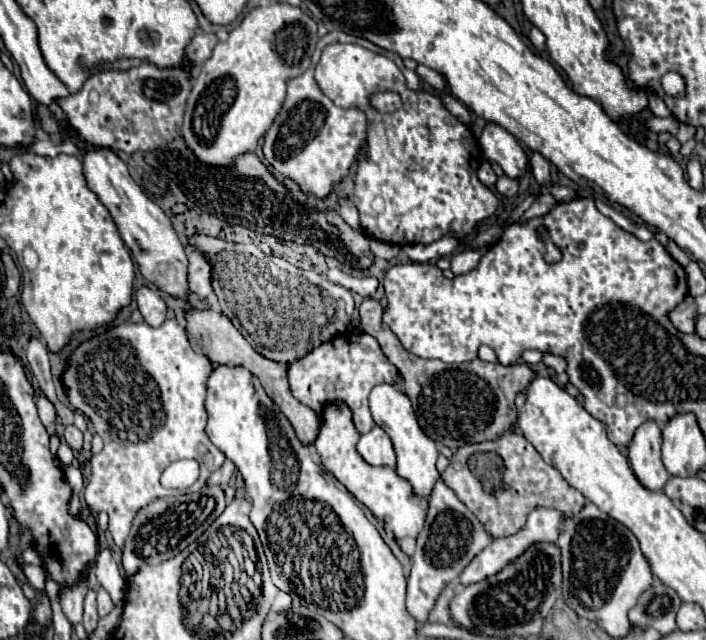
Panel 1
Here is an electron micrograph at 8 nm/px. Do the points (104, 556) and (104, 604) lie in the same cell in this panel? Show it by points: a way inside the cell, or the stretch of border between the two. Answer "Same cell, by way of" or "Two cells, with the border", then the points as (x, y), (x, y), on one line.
Two cells, with the border (101, 586), (104, 587), (104, 590), (108, 591), (108, 594), (111, 596), (111, 599), (114, 601), (115, 605)

